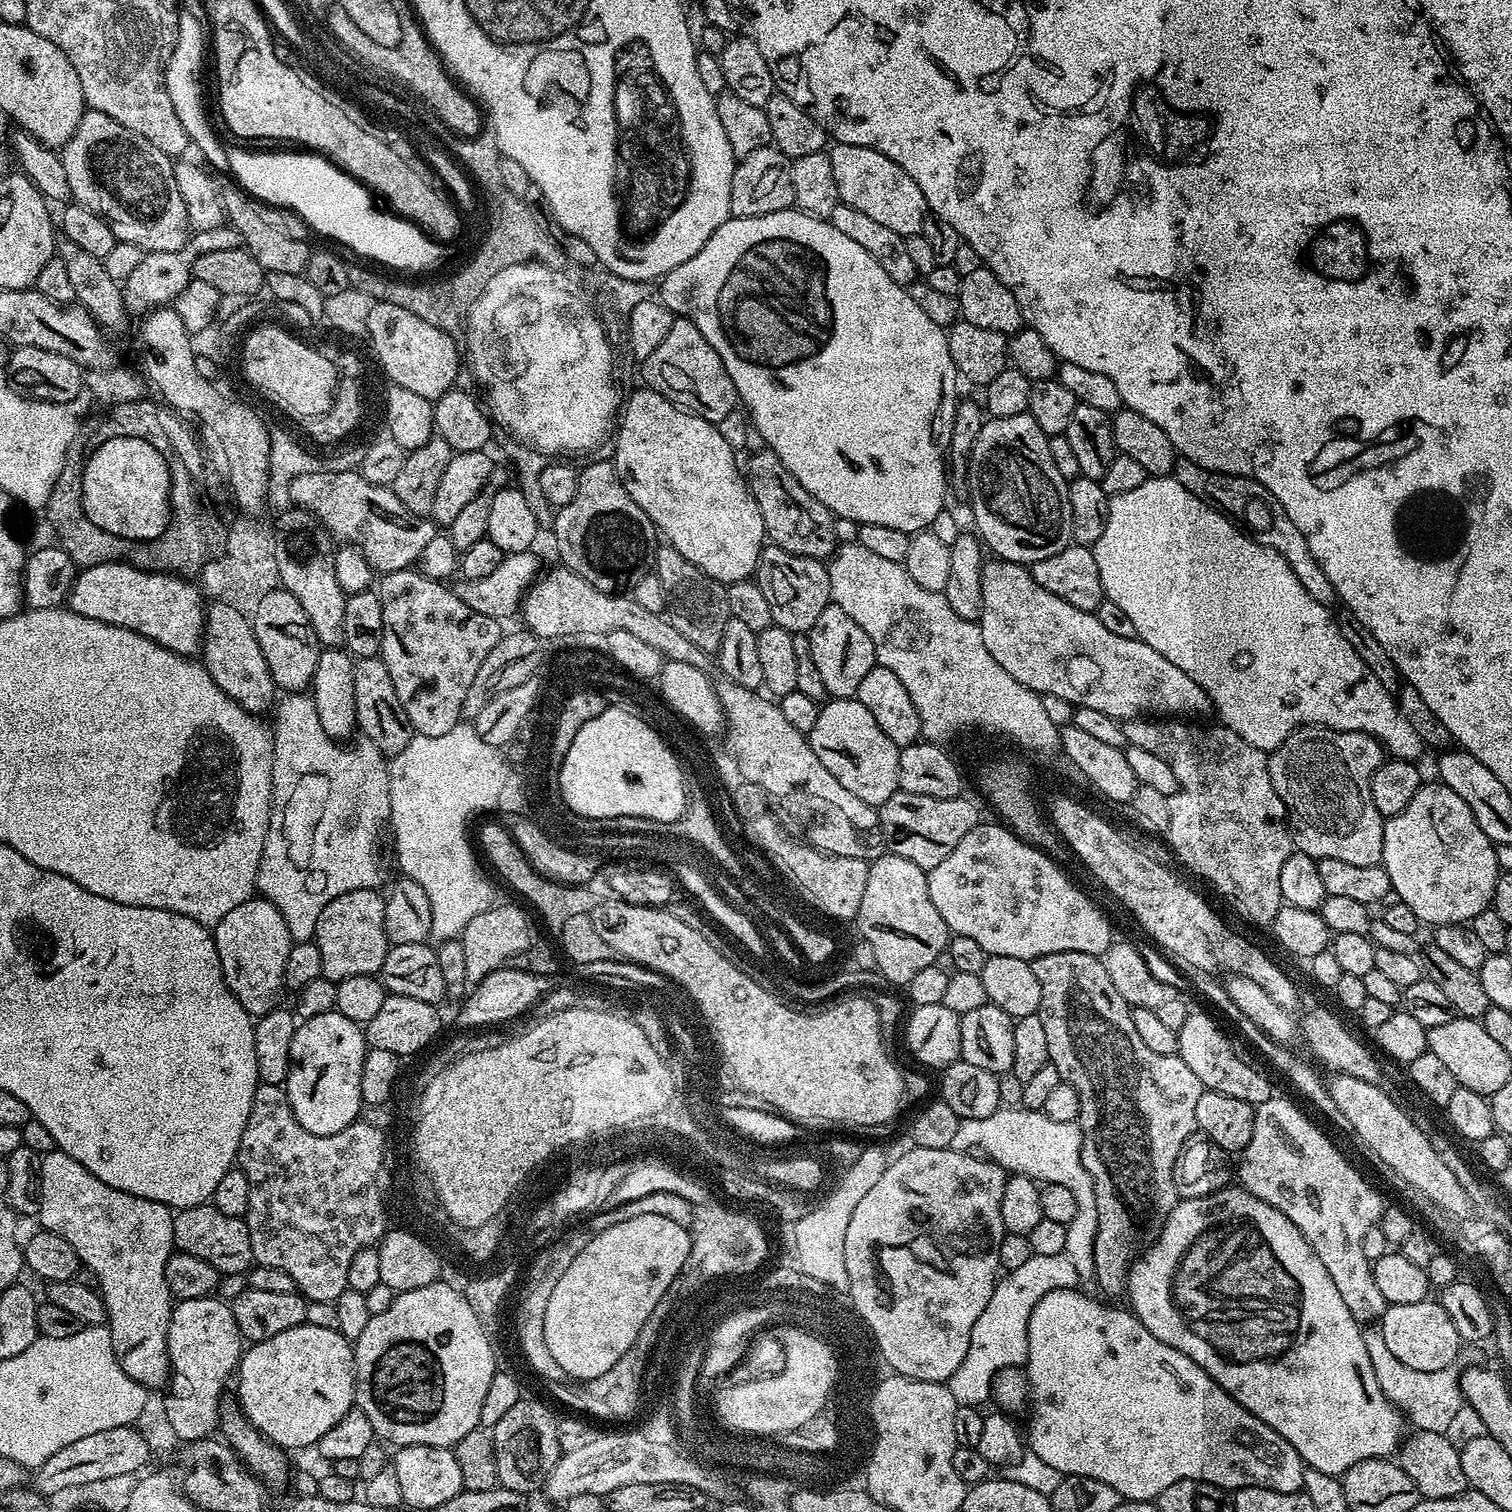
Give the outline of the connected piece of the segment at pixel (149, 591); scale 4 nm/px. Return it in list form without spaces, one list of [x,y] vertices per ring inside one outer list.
[[[84,570],[77,575],[66,597],[67,607],[86,618],[134,630],[153,640],[159,648],[177,652],[185,658],[195,657],[201,651],[206,600],[197,585],[196,589],[185,577],[166,572],[100,571],[104,570]]]

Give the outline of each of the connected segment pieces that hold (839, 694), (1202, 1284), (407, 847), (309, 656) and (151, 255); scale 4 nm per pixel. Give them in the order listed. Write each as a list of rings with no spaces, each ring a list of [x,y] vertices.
[[[829,604],[818,622],[814,622],[811,632],[807,633],[810,642],[810,654],[814,658],[814,666],[818,666],[818,675],[822,677],[825,693],[832,698],[855,697],[862,678],[877,667],[874,642],[870,642],[870,634],[846,614],[837,604]]]
[[[1229,1186],[1202,1198],[1177,1199],[1164,1223],[1159,1225],[1158,1235],[1143,1249],[1142,1254],[1133,1260],[1126,1281],[1127,1296],[1127,1303],[1138,1324],[1140,1319],[1139,1327],[1143,1331],[1154,1334],[1154,1338],[1186,1354],[1186,1358],[1206,1370],[1211,1380],[1226,1394],[1234,1397],[1249,1414],[1257,1416],[1263,1424],[1270,1426],[1270,1430],[1286,1438],[1286,1442],[1290,1442],[1290,1446],[1298,1450],[1307,1467],[1322,1470],[1322,1474],[1343,1477],[1344,1472],[1350,1470],[1350,1466],[1363,1460],[1391,1457],[1399,1449],[1402,1443],[1402,1417],[1382,1394],[1378,1378],[1374,1378],[1374,1366],[1370,1366],[1370,1354],[1366,1354],[1366,1342],[1362,1342],[1361,1325],[1357,1324],[1350,1310],[1346,1310],[1346,1302],[1342,1302],[1342,1294],[1338,1294],[1334,1278],[1326,1274],[1326,1266],[1322,1266],[1310,1242],[1306,1242],[1306,1238],[1301,1236],[1298,1229],[1292,1227],[1291,1222],[1284,1219],[1284,1215],[1277,1212],[1274,1206],[1262,1204],[1258,1198],[1247,1195],[1243,1187]]]
[[[460,724],[446,734],[413,735],[406,750],[391,757],[388,765],[390,836],[392,832],[396,839],[396,864],[404,871],[401,873],[407,879],[418,882],[418,886],[426,890],[426,898],[430,898],[428,940],[436,946],[447,940],[463,937],[471,920],[478,918],[478,914],[482,914],[487,908],[493,907],[498,900],[495,886],[484,877],[485,869],[474,848],[472,853],[472,848],[468,845],[468,819],[474,814],[484,814],[484,804],[492,804],[492,800],[496,800],[496,788],[500,788],[500,760],[488,745],[489,742],[477,739]]]
[[[277,586],[262,596],[250,617],[255,638],[277,687],[284,692],[305,691],[310,685],[320,657],[319,641],[306,618],[306,612],[289,591]]]
[[[221,226],[214,230],[202,230],[189,235],[188,243],[183,244],[176,250],[166,250],[165,252],[145,251],[129,276],[122,281],[122,293],[125,305],[129,309],[140,308],[139,310],[151,310],[157,306],[167,305],[175,301],[176,295],[180,293],[193,279],[192,263],[197,256],[210,250],[230,250],[241,247],[242,241],[238,230],[231,226]]]

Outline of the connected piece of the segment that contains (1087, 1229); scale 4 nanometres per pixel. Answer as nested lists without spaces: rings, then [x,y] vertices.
[[[1001,1106],[994,1114],[990,1114],[990,1118],[960,1120],[951,1147],[957,1150],[975,1150],[1003,1168],[1005,1173],[1029,1176],[1041,1185],[1057,1184],[1070,1190],[1077,1203],[1077,1210],[1065,1230],[1063,1253],[1070,1258],[1070,1262],[1074,1262],[1074,1270],[1078,1270],[1081,1281],[1093,1279],[1093,1250],[1098,1214],[1092,1183],[1080,1162],[1080,1130],[1075,1123],[1053,1122],[1051,1118],[1046,1118],[1043,1110]]]

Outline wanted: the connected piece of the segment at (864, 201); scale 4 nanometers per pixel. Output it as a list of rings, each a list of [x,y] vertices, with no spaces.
[[[833,143],[828,152],[830,167],[834,169],[834,182],[838,186],[840,203],[862,210],[870,218],[877,220],[881,226],[894,230],[894,234],[905,238],[919,233],[924,227],[924,217],[930,209],[918,182],[898,166],[886,154],[866,146]]]

